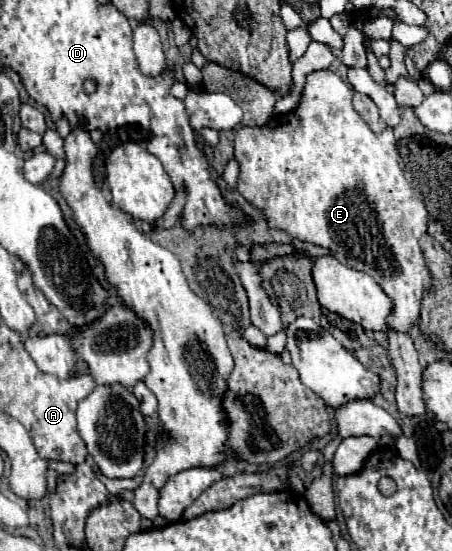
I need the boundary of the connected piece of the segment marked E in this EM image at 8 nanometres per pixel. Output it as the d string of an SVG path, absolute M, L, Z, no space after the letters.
M321 69L321 71L313 71L309 73L309 79L305 83L305 91L301 95L301 101L299 105L285 113L285 115L275 115L265 127L241 127L235 135L235 159L239 161L239 167L241 167L241 173L239 173L239 181L237 181L237 189L239 193L249 201L253 203L257 209L265 211L267 215L267 221L269 221L269 227L277 227L277 229L283 229L287 231L291 237L297 237L301 241L309 241L309 243L315 243L319 247L325 247L331 251L331 255L351 267L351 269L357 269L357 271L363 271L367 275L371 275L379 285L381 289L387 293L387 297L393 301L393 311L389 313L387 317L387 351L391 355L391 361L395 365L395 371L397 371L397 407L401 411L401 415L405 417L421 417L421 415L431 415L431 411L425 407L425 401L423 401L423 367L419 365L419 359L417 359L417 353L415 353L415 347L413 347L413 341L411 341L411 329L417 325L419 321L419 311L421 311L421 301L423 301L423 295L429 293L433 289L433 281L431 281L431 273L429 273L429 267L425 263L425 257L423 257L423 251L419 247L419 237L423 233L427 233L427 225L429 225L429 213L423 205L423 201L413 193L409 181L405 179L403 175L403 169L399 165L399 153L395 149L396 140L394 137L393 129L387 127L383 133L373 133L369 129L369 125L357 115L357 111L353 109L353 103L351 103L351 97L353 97L353 89L339 77L335 75L333 71L329 69Z

